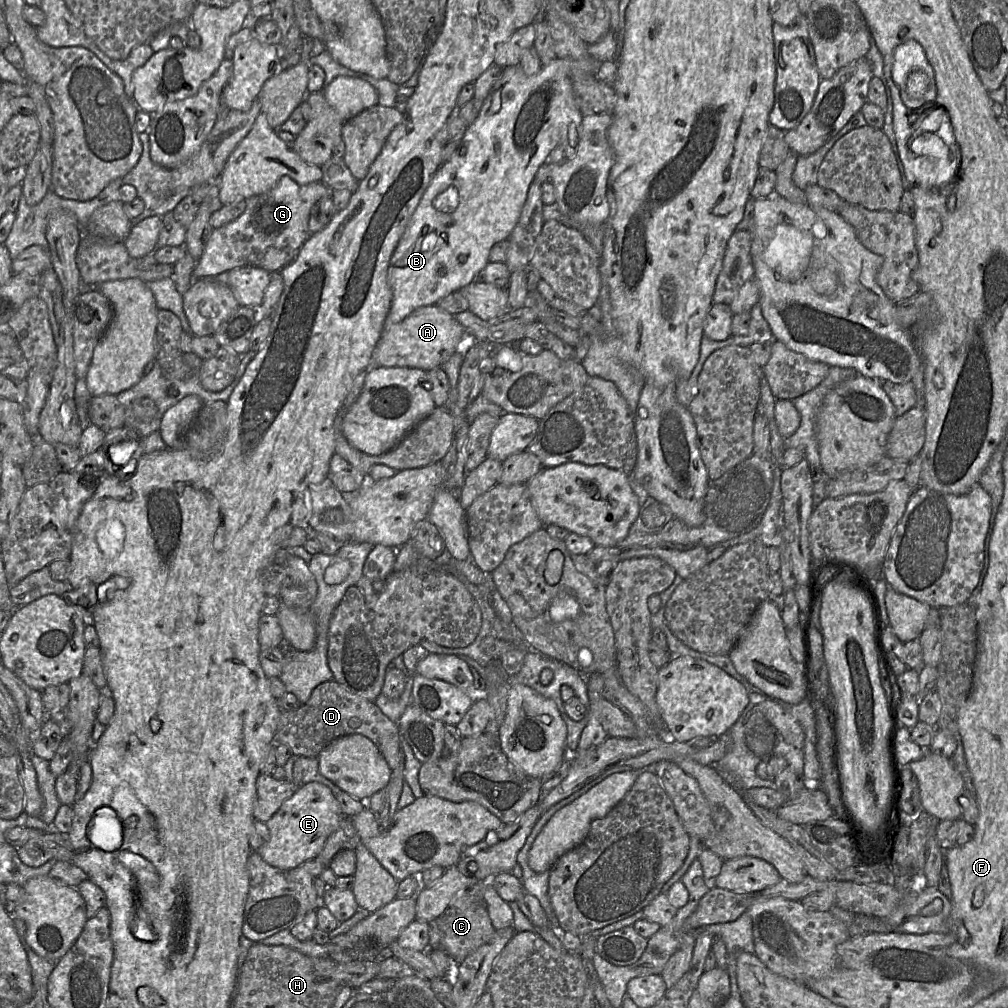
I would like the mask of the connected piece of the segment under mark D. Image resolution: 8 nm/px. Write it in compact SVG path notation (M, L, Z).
M335 680L318 685L309 700L293 711L281 711L274 744L288 745L293 755L318 757L320 752L333 740L353 734L370 739L379 749L391 770L400 761L400 732L382 711L363 697L352 694Z

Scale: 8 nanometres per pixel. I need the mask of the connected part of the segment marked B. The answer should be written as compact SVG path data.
M555 57L549 64L542 66L539 72L534 75L525 74L520 65L507 66L502 69L501 77L495 82L488 96L483 101L477 118L467 127L452 156L437 169L432 177L392 254L388 267L388 282L392 291L392 301L384 325L399 323L415 309L436 305L442 298L479 279L489 262L492 246L499 241L507 240L516 226L526 201L530 184L534 180L539 167L546 161L548 155L556 148L561 139L561 126L565 124L565 120L572 120L579 127L582 118L583 115L575 101L569 77L569 62L567 60Z

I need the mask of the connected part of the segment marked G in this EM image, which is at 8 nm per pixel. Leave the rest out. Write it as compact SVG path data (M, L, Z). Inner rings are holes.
M282 176L270 190L247 198L244 212L235 220L213 228L202 256L195 264L194 279L214 278L222 272L242 266L256 266L280 272L294 261L300 247L309 238L312 206L323 197L332 197L332 189L322 181L300 185Z

